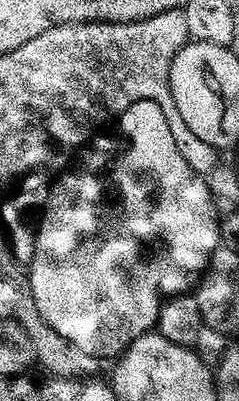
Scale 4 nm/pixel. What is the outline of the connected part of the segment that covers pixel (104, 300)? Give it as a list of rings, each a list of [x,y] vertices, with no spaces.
[[[150,99],[130,103],[130,107],[126,107],[126,111],[122,111],[120,116],[115,118],[115,125],[116,130],[113,133],[97,132],[90,144],[79,150],[75,158],[76,166],[74,161],[71,168],[61,172],[53,180],[48,190],[48,199],[44,202],[42,216],[38,221],[34,255],[26,269],[28,285],[32,289],[34,303],[42,319],[46,319],[46,323],[50,323],[50,327],[54,327],[54,331],[58,331],[62,339],[74,343],[74,347],[86,351],[86,355],[94,355],[101,359],[119,357],[126,351],[126,347],[130,347],[130,343],[134,343],[134,339],[138,339],[144,333],[153,332],[162,295],[170,298],[189,292],[199,282],[212,252],[221,244],[220,221],[210,199],[208,182],[194,171],[194,167],[190,167],[190,163],[186,163],[186,159],[182,159],[182,151],[178,151],[178,143],[174,143],[174,134],[170,132],[170,123],[166,123],[166,115],[162,115],[162,107],[158,107],[158,103]]]

